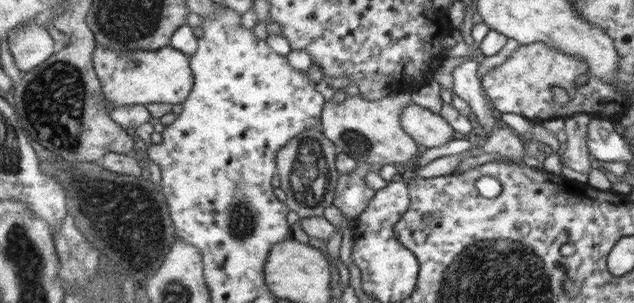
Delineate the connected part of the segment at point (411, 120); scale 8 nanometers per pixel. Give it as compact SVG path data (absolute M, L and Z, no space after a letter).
M411 102L400 110L403 131L424 148L436 148L452 140L452 128L437 114Z

